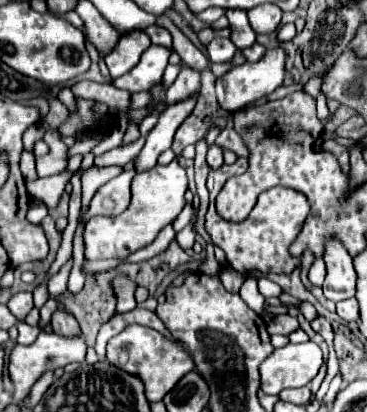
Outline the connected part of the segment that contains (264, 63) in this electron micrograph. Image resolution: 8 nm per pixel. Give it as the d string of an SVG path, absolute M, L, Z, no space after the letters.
M274 49L274 51L266 51L266 57L262 57L262 61L258 61L258 63L244 63L244 65L228 71L224 77L220 77L216 81L216 97L218 97L220 107L226 109L228 113L236 113L244 105L270 95L284 81L284 59L286 59L284 51Z

